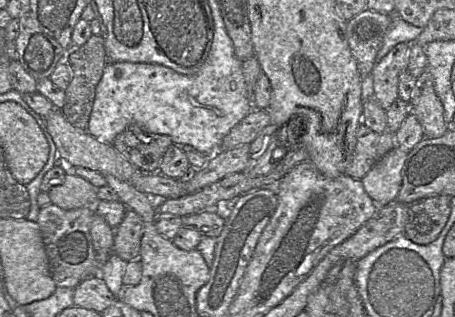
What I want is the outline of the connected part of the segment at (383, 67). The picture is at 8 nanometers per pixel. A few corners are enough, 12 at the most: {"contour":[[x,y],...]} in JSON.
{"contour":[[398,43],[372,68],[374,99],[398,98],[410,45]]}

